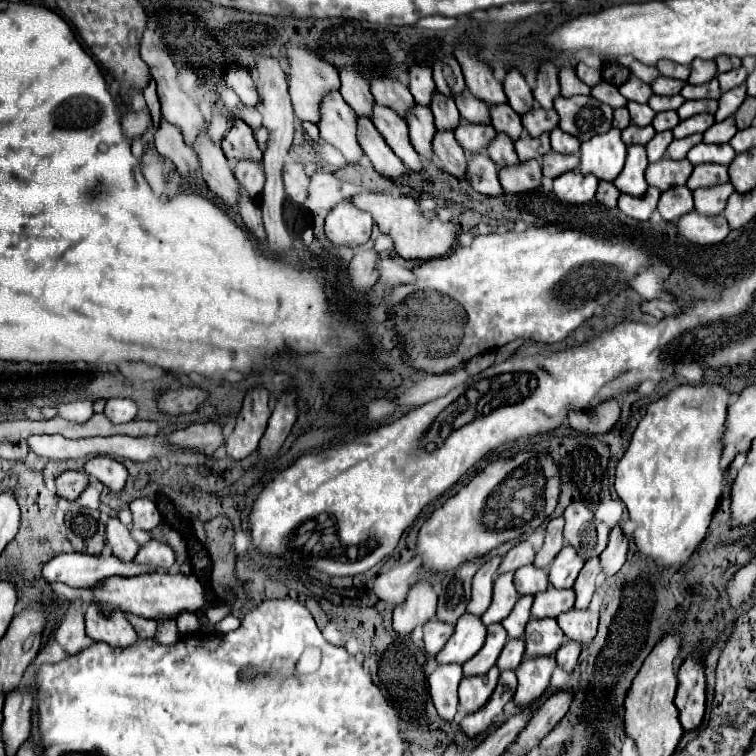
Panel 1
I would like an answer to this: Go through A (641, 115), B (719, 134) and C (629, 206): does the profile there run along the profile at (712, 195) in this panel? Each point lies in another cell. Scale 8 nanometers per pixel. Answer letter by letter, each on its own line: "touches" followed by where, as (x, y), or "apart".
A: apart
B: apart
C: apart

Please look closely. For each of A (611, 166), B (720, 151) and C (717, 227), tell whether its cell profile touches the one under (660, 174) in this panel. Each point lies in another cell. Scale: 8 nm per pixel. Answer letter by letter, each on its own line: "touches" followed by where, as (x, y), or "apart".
A: apart
B: touches (690, 162)
C: apart

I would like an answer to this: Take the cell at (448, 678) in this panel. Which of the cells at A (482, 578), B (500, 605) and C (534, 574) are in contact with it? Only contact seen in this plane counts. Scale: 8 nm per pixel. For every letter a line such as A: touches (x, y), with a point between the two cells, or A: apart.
A: apart
B: apart
C: apart

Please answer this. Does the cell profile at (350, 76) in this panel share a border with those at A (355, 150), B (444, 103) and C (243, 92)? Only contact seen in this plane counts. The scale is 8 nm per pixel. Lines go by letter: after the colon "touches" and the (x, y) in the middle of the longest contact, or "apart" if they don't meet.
A: touches (348, 104)
B: apart
C: apart

